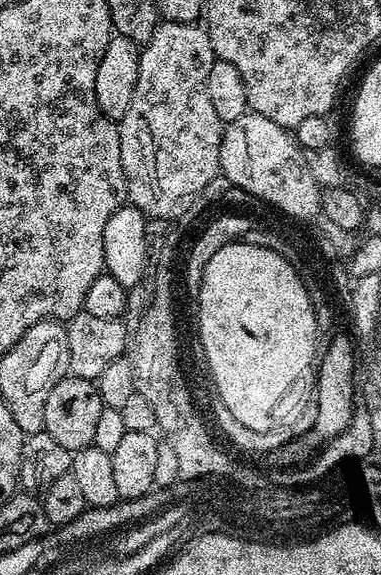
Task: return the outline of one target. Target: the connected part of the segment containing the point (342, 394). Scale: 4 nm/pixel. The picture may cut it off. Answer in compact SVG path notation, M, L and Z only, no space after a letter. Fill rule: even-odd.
M335 333L328 348L318 356L315 390L313 392L313 411L315 420L311 423L311 431L296 434L298 444L290 444L285 455L273 459L273 468L290 469L307 462L324 443L329 442L337 433L341 433L349 425L351 412L356 406L355 400L355 347L347 335Z

